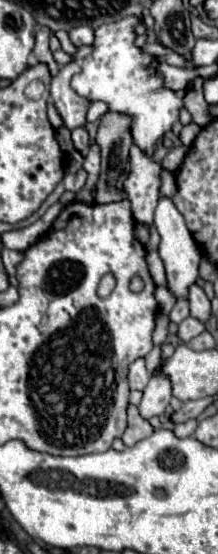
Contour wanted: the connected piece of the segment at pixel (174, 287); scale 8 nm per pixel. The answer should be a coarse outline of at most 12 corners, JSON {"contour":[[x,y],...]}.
{"contour":[[161,196],[155,228],[169,290],[169,320],[189,316],[187,286],[199,276],[201,248],[171,198]]}

